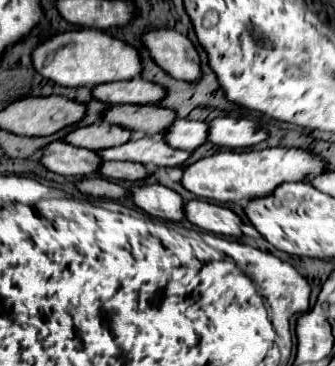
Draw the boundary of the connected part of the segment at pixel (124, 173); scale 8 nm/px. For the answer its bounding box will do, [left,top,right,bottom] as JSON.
[100,162,152,182]

